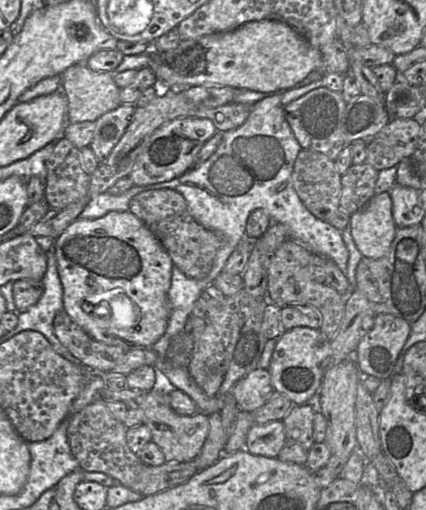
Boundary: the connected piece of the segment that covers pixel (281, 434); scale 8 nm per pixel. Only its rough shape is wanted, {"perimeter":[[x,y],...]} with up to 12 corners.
{"perimeter":[[282,420],[254,424],[245,449],[277,458],[286,442]]}

